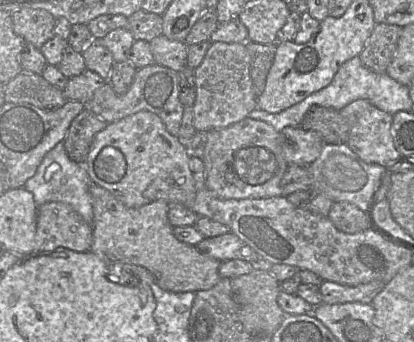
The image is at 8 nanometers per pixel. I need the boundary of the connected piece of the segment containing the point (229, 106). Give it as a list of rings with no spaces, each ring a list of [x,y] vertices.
[[[211,42],[202,63],[194,70],[196,99],[192,109],[197,132],[224,128],[248,117],[257,108],[250,76],[250,54],[245,43]]]

